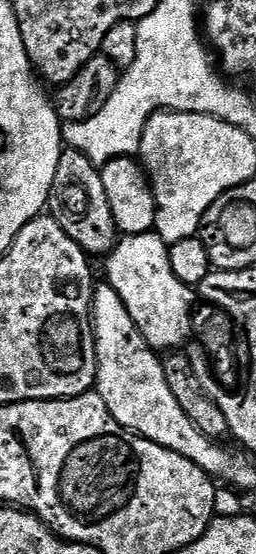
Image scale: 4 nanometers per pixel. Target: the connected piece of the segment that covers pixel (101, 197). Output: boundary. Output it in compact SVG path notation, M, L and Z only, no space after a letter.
M62 149L59 164L55 168L55 180L51 180L47 214L89 256L108 255L119 236L117 225L111 216L111 204L107 204L107 192L103 192L98 163L78 150Z

